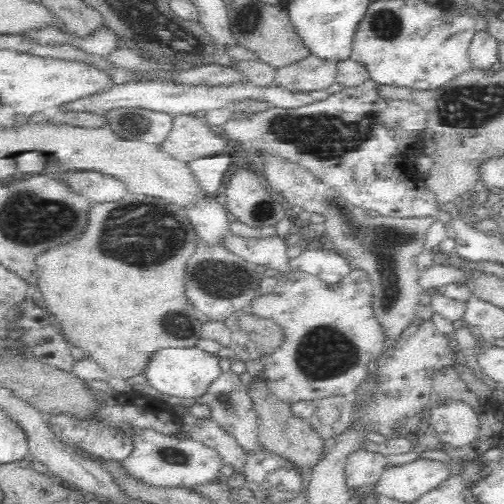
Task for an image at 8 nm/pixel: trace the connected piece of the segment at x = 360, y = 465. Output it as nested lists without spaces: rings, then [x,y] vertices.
[[[358,448],[356,453],[348,453],[345,458],[345,473],[348,486],[366,484],[374,489],[379,484],[381,472],[388,466],[382,453]]]

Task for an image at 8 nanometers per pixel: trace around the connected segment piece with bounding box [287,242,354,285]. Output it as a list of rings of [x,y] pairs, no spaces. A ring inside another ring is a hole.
[[[311,242],[304,246],[299,256],[289,258],[287,266],[292,271],[301,270],[316,275],[328,285],[338,284],[354,268],[344,254],[322,249]]]

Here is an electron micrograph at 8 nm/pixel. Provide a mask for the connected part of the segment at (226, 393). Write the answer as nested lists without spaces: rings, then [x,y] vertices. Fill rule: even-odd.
[[[229,345],[222,346],[216,353],[222,360],[224,360],[226,369],[213,382],[213,386],[208,390],[208,394],[204,394],[199,401],[200,404],[208,404],[212,408],[212,417],[216,422],[220,423],[224,429],[236,435],[238,444],[242,445],[244,449],[249,451],[255,447],[255,440],[257,439],[257,412],[254,408],[254,401],[250,396],[249,388],[245,387],[240,379],[240,375],[232,371],[231,364],[239,360],[238,353],[234,351]]]

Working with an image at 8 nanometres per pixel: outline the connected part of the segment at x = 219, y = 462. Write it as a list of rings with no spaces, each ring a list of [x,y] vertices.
[[[149,429],[144,430],[134,442],[132,454],[122,463],[132,475],[146,479],[150,484],[188,488],[212,482],[212,479],[221,475],[220,470],[225,465],[224,457],[218,450],[195,439],[182,429],[167,435]]]

